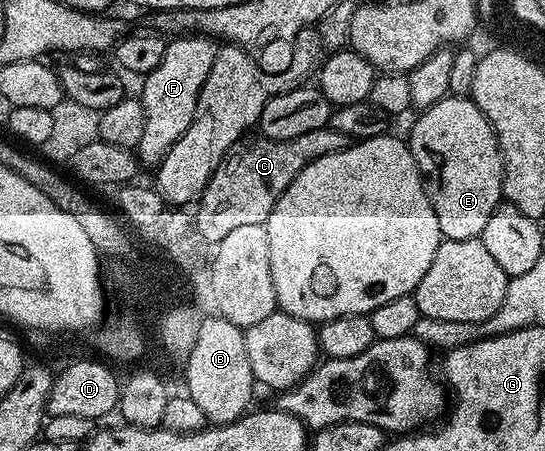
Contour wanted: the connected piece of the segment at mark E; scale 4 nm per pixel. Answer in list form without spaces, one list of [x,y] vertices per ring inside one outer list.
[[[444,96],[429,108],[420,113],[421,116],[413,124],[407,135],[407,143],[415,162],[421,171],[421,179],[425,182],[425,193],[429,196],[431,206],[435,210],[435,218],[439,218],[439,230],[446,240],[476,240],[483,234],[483,226],[491,218],[498,204],[502,203],[501,147],[497,145],[497,135],[487,122],[483,110],[479,110],[469,96]]]

